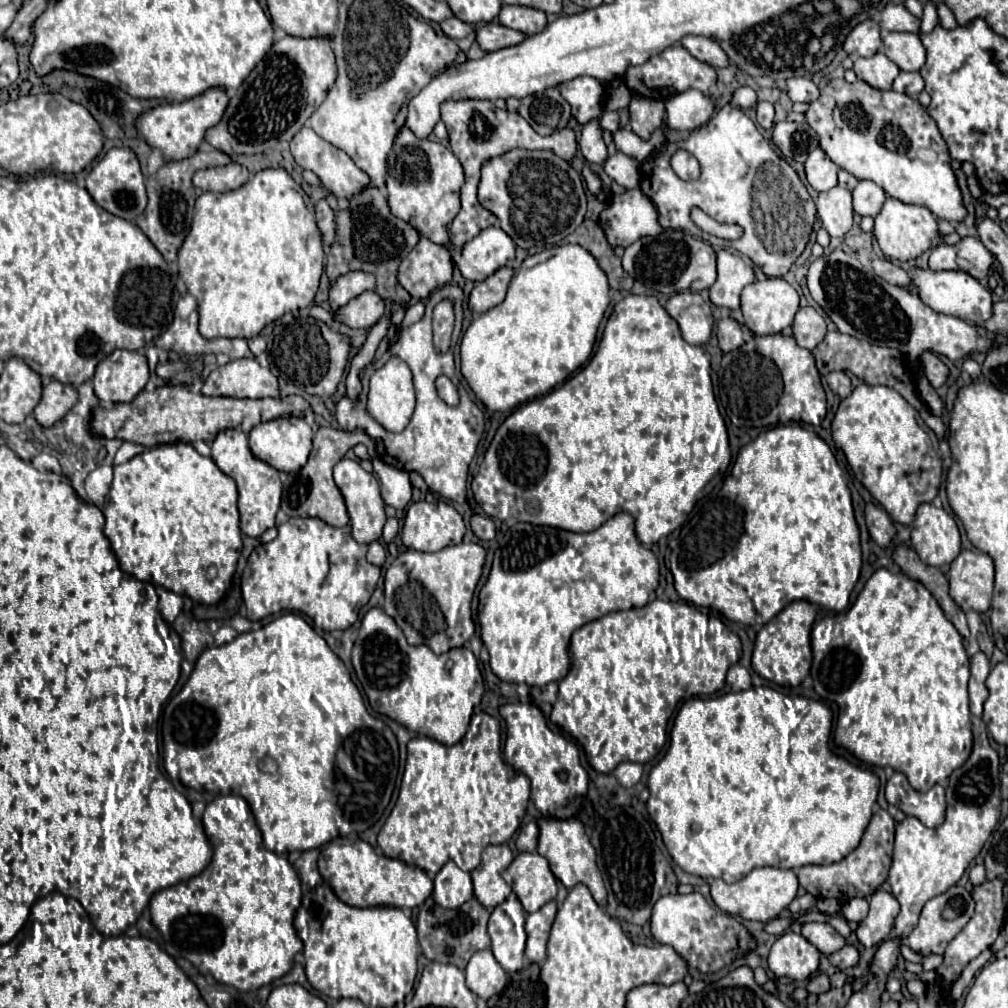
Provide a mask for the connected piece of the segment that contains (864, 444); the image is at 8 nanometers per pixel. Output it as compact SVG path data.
M861 383L841 401L831 423L833 441L843 449L855 477L901 525L911 525L917 507L937 497L943 473L941 457L931 449L931 439L919 427L915 415L917 409L895 389Z

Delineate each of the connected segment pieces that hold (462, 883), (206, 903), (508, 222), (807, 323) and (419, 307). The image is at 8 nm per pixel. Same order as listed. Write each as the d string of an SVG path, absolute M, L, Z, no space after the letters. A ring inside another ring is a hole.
M449 861L433 879L433 899L437 905L447 909L457 909L473 897L471 875L461 871L453 861Z
M221 795L213 799L203 813L203 827L215 851L213 861L197 877L155 893L149 903L151 921L163 939L191 961L201 975L213 975L215 981L239 991L257 991L281 979L293 967L293 957L303 949L303 941L293 929L293 917L301 907L299 877L283 855L265 849L261 831L243 797Z
M513 149L485 161L477 195L479 203L499 219L499 227L521 249L531 249L551 241L557 245L583 223L587 211L583 179L553 151Z
M801 307L793 323L793 337L797 345L813 351L825 339L825 335L827 335L825 319L813 307Z
M417 301L417 303L413 303L409 309L407 309L407 315L405 315L405 321L401 323L403 327L405 325L411 325L413 321L417 321L419 317L422 317L425 311L425 304L421 303L421 301Z

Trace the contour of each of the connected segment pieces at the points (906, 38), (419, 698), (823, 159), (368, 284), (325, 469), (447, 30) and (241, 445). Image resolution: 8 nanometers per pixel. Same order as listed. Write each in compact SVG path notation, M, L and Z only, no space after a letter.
M889 31L881 49L901 71L919 71L925 63L925 47L915 33Z
M379 607L369 609L361 621L353 647L353 669L377 713L443 745L455 745L465 735L474 707L483 697L483 677L469 649L435 655L425 645L411 647L395 621Z
M813 149L805 161L807 181L815 191L829 191L837 185L839 167L821 151Z
M353 271L347 273L343 277L339 277L329 291L329 303L331 309L337 311L341 307L345 307L351 299L359 297L363 291L375 289L375 277L371 273L363 273L363 271Z
M321 427L315 437L313 437L313 451L309 455L307 465L303 467L301 475L307 477L309 481L309 497L305 501L305 513L309 517L317 517L321 521L325 521L331 527L343 527L349 523L349 515L345 509L345 501L341 491L337 489L335 481L333 481L333 467L337 465L337 461L341 461L345 457L345 453L349 449L353 449L357 443L363 443L368 447L371 459L377 457L375 441L373 441L365 433L357 431L357 433L349 433L343 429L335 429L335 427Z
M449 17L449 19L441 21L439 27L441 27L441 31L443 31L447 37L451 37L451 39L463 39L463 37L471 31L471 25L463 23L463 21L457 19L457 17Z
M225 429L217 433L211 445L211 459L217 467L229 475L239 489L239 513L241 513L241 531L249 537L261 537L267 529L275 527L275 515L281 505L281 479L279 471L271 465L253 457L247 445L247 435L237 429Z

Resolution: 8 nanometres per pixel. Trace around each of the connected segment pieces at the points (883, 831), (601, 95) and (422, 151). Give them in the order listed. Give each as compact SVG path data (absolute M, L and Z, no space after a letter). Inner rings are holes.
M881 809L871 817L869 827L855 851L851 851L843 861L831 865L805 865L797 871L801 887L805 887L815 897L833 897L841 905L855 897L867 897L881 887L887 879L891 867L891 853L893 853L893 837L895 837L895 821L893 817Z
M575 77L561 83L561 95L571 105L571 113L579 125L601 121L607 95L605 81L597 81L593 77Z
M401 127L387 159L387 201L395 217L413 225L419 235L435 245L449 243L449 225L459 213L459 189L463 185L463 169L451 149L431 139L417 139L409 127Z

